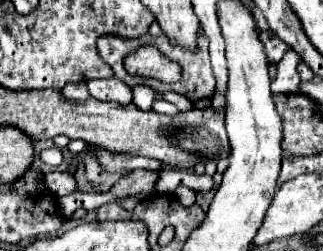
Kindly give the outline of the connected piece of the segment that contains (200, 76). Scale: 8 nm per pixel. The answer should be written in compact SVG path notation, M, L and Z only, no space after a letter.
M144 34L144 36L136 38L134 46L140 48L142 44L158 46L158 48L162 50L162 54L166 54L168 58L172 58L174 62L178 62L178 64L182 66L182 80L176 82L176 84L162 84L162 82L150 80L150 78L146 80L146 78L140 78L140 76L128 76L126 70L122 68L122 58L116 60L116 62L110 62L110 66L112 66L112 70L114 70L114 76L116 76L118 80L122 80L124 84L128 84L130 88L132 88L132 86L150 86L150 88L154 88L156 92L172 90L172 92L184 94L184 96L190 98L190 100L198 100L198 98L204 98L204 96L208 96L208 94L214 92L214 74L212 74L212 66L210 66L210 60L208 60L208 38L206 38L204 34L200 34L200 50L196 50L196 52L194 52L194 50L180 50L180 46L172 46L172 42L168 42L168 38L164 38L164 34L158 36L158 38L154 38L154 36L150 36L150 34Z

